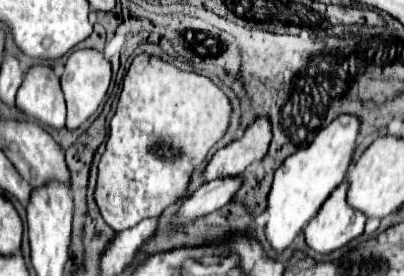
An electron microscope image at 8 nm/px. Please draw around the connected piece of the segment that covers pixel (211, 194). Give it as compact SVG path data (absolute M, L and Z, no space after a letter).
M221 177L205 183L199 191L189 195L187 201L183 201L183 207L179 215L173 219L173 223L189 223L195 217L201 217L223 207L233 199L241 185L243 185L241 177Z

